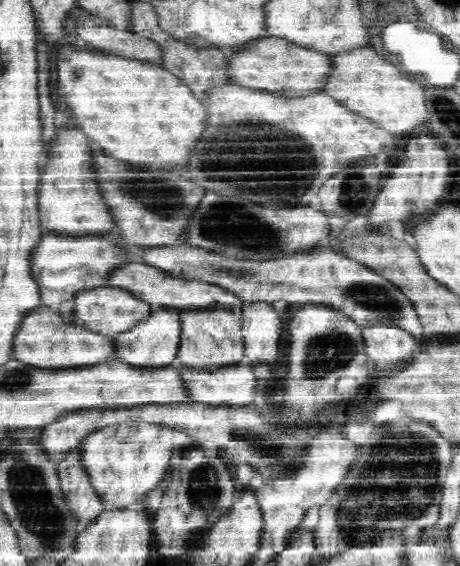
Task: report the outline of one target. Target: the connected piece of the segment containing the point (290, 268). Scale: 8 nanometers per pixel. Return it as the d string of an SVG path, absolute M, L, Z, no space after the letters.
M194 245L156 248L128 246L128 248L137 257L137 260L160 266L164 270L170 270L174 276L216 282L216 284L224 286L226 289L234 290L236 294L240 294L246 303L254 304L255 302L264 301L271 305L278 305L278 303L270 303L270 301L276 301L276 299L296 301L296 304L310 303L310 301L313 303L328 303L346 312L350 318L356 320L363 327L382 323L399 327L412 335L414 339L420 339L425 336L422 320L420 320L415 306L394 282L382 276L372 266L368 266L346 253L330 253L332 250L329 247L318 247L322 253L316 253L316 255L288 257L288 261L270 261L270 263L268 261L232 261L232 259L220 257L218 253L206 251L206 249L198 248Z

